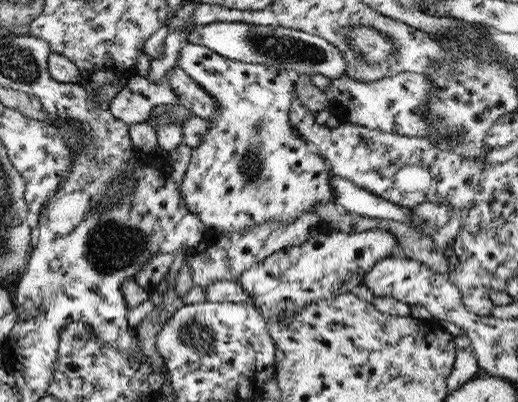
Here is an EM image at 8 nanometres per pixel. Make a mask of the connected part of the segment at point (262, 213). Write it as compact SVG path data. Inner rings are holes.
M188 42L181 47L175 66L201 86L215 100L218 109L215 117L207 119L209 128L201 143L190 149L189 164L178 194L182 204L206 229L227 233L255 229L257 233L263 222L291 222L305 212L313 213L313 205L333 200L331 167L295 134L289 123L294 79L289 70L229 60Z

